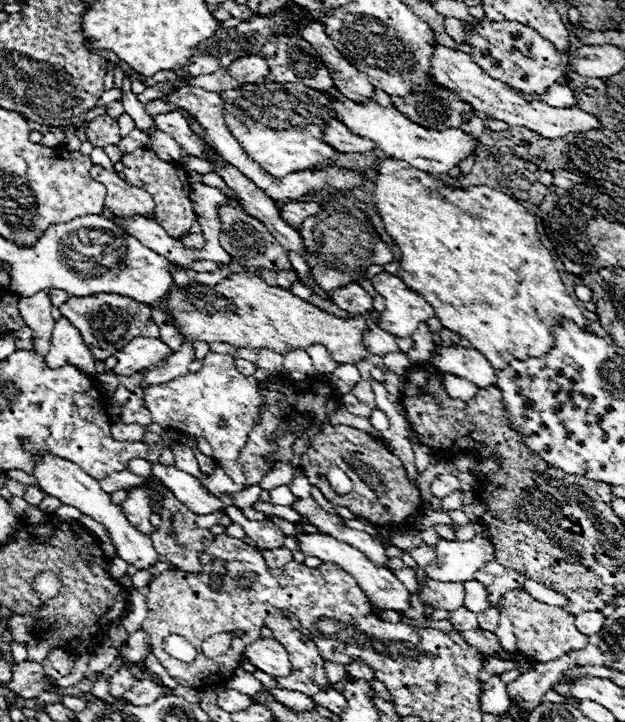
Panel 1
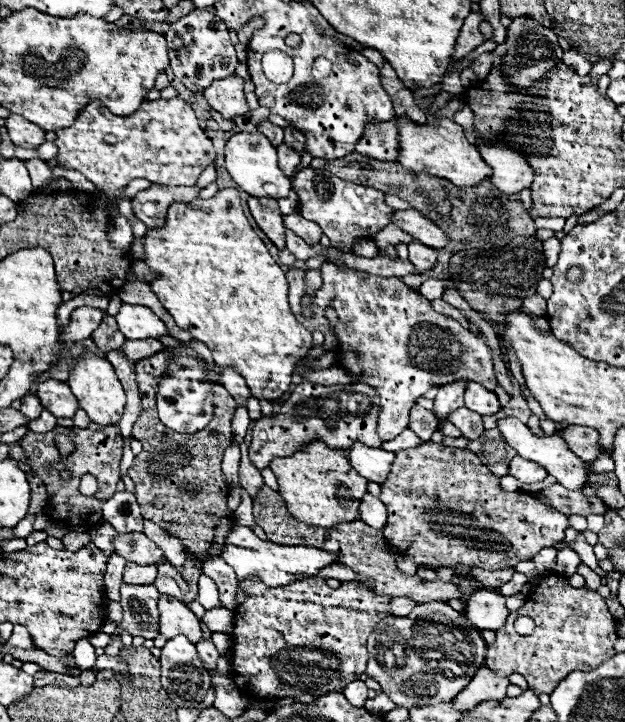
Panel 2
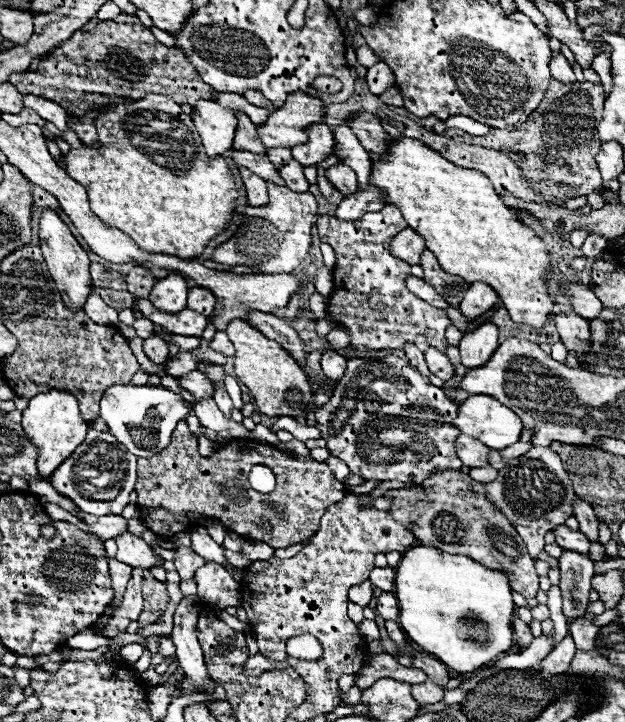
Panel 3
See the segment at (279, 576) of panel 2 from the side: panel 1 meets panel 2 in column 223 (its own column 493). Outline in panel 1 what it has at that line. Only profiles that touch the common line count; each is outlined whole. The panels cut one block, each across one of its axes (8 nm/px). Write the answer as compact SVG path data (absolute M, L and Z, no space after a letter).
M480 524L476 526L476 538L468 542L456 542L438 536L438 544L434 546L434 550L436 558L424 568L424 572L438 582L474 580L474 572L494 558L488 530Z

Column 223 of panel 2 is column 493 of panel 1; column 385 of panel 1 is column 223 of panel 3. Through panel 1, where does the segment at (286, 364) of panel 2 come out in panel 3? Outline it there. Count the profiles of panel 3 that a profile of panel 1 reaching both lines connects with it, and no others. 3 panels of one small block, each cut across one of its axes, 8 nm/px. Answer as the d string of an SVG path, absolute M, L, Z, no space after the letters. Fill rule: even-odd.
M146 94L142 100L106 108L96 116L94 126L100 140L98 148L72 148L68 154L64 154L66 172L86 188L92 212L106 224L120 228L144 252L170 254L182 260L200 256L206 244L232 220L238 192L224 158L206 156L192 118L184 114L180 104L176 104L170 96ZM166 152L170 154L168 168L154 162L154 154Z

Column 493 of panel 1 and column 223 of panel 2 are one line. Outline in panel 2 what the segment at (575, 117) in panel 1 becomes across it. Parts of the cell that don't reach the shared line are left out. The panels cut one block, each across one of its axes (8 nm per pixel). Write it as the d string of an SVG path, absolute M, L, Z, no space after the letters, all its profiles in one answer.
M226 76L222 80L214 80L206 90L204 98L208 104L218 110L226 120L246 114L248 102L244 98L244 80L240 76Z

